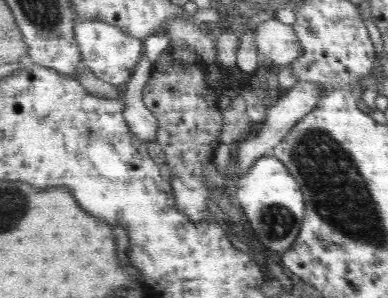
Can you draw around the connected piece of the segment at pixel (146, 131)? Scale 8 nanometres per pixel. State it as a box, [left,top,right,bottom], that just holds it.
[123,54,158,141]

